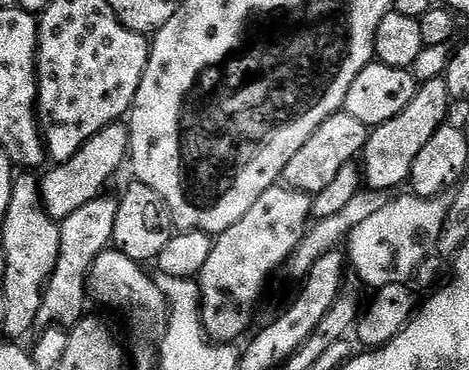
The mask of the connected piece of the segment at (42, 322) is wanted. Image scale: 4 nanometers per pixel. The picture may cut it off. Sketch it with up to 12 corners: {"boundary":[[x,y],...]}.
{"boundary":[[99,196],[60,222],[60,256],[35,327],[73,328],[88,275],[112,242],[118,198]]}

